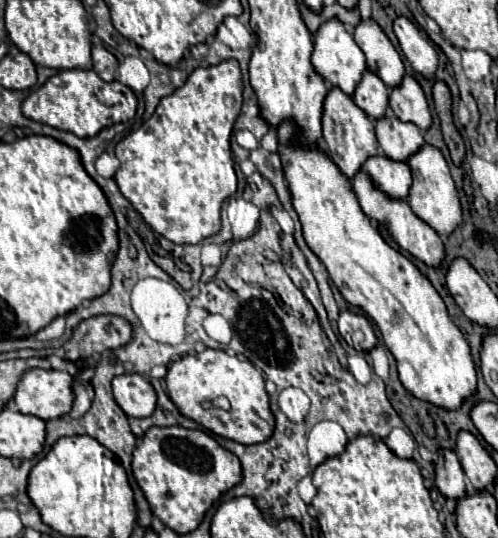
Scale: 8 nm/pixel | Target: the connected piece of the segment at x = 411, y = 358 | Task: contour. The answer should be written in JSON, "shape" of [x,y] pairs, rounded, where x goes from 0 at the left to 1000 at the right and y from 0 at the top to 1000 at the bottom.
{"shape":[[[574,227],[558,242],[558,271],[614,454],[651,487],[691,558],[727,572],[767,613],[771,639],[795,665],[807,717],[839,743],[892,762],[920,762],[956,729],[956,680],[940,636],[900,587],[892,558],[819,480],[767,446],[747,409],[727,398],[715,361],[671,301],[647,279],[631,279],[631,286],[582,279],[582,249],[590,249],[590,234]]]}

